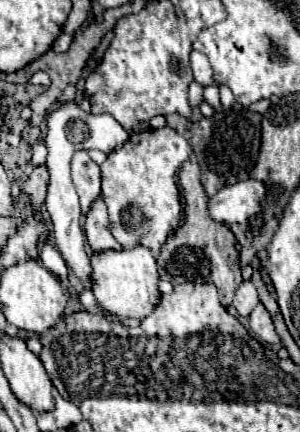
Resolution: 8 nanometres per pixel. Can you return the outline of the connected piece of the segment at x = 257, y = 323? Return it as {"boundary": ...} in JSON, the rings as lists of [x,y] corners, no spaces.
{"boundary":[[[258,303],[254,307],[254,311],[250,313],[250,329],[256,333],[256,337],[260,337],[262,341],[270,343],[270,345],[278,345],[280,343],[280,337],[276,335],[274,331],[274,325],[272,325],[272,319],[268,315],[268,311],[264,309],[262,303]]]}

